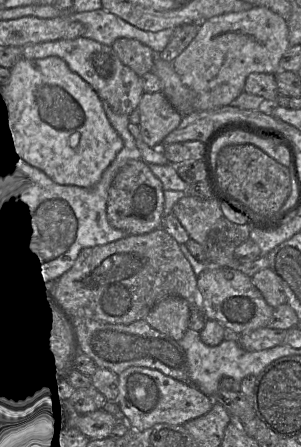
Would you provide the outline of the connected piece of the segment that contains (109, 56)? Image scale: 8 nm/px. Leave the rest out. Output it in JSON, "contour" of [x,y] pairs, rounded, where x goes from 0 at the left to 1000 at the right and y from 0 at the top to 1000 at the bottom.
{"contour":[[[276,81],[239,89],[203,87],[93,98],[73,105],[73,125],[83,132],[136,132],[163,125],[209,132],[229,152],[272,172],[385,255],[429,260],[458,239],[478,210],[465,170],[399,136],[369,103]]]}

